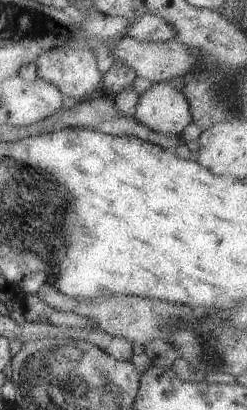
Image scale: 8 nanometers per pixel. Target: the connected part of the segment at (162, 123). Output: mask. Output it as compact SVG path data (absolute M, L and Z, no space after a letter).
M166 81L153 83L139 95L134 114L139 123L168 136L181 135L193 122L186 97Z

